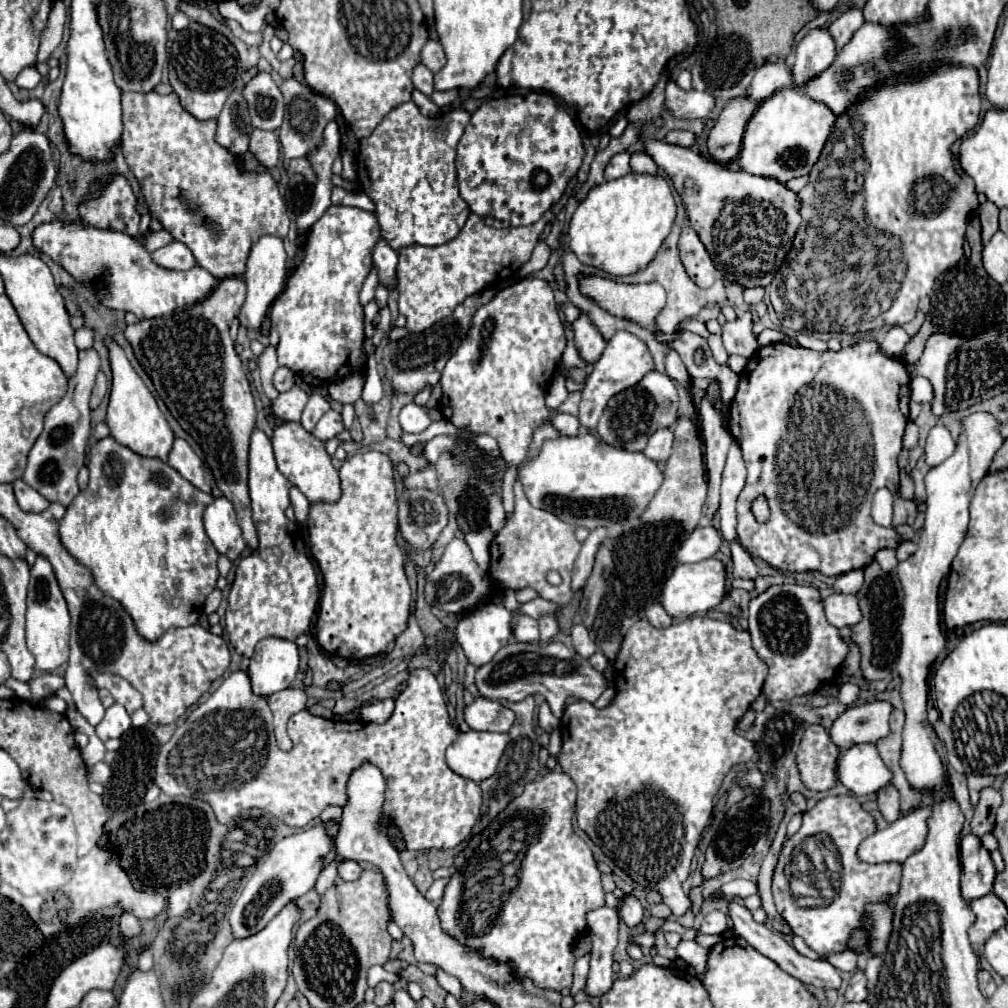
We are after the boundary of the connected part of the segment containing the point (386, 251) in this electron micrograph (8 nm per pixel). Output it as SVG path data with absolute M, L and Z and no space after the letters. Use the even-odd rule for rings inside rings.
M379 239L373 249L373 267L377 269L379 285L387 287L389 291L397 289L397 263L399 255L385 239Z

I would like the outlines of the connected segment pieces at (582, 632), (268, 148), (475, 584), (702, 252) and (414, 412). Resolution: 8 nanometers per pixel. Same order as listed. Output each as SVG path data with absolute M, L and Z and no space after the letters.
M575 625L571 629L571 639L573 639L573 647L581 657L591 657L597 651L597 645L591 641L587 629L583 625Z
M253 129L251 141L249 141L249 151L267 167L275 167L279 161L279 141L273 131L263 131L263 129Z
M457 535L445 549L445 555L441 561L433 567L433 571L427 575L425 583L425 599L429 605L435 605L447 613L461 613L469 611L473 607L479 607L489 601L489 581L485 577L487 571L483 571L477 561L473 559L473 553L469 545L465 543L463 535Z
M685 227L681 233L679 251L681 251L681 261L685 265L685 271L695 281L695 285L699 285L703 289L713 285L713 281L717 277L717 269L707 253L707 249L703 247L701 239L697 237L697 233L691 227Z
M405 405L399 413L399 425L403 433L423 433L431 425L431 419L423 407Z

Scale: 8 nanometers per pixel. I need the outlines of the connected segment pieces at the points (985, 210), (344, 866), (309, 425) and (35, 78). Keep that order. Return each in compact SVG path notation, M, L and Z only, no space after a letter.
M985 201L983 205L979 205L977 215L979 215L981 225L983 225L981 239L983 239L983 243L987 243L989 237L993 237L993 233L999 229L999 209L991 201Z
M341 861L337 873L343 881L355 881L361 875L361 867L355 861Z
M313 393L305 405L305 409L303 409L303 417L301 417L301 425L307 429L307 431L311 432L313 429L313 425L317 425L317 421L323 417L323 413L325 411L329 411L329 403L321 397L321 395L317 395L317 393Z
M29 65L29 67L25 67L25 69L19 73L19 77L15 79L15 85L21 87L21 89L33 89L41 79L43 79L43 77L39 75L37 67L35 67L35 65L33 65L33 67Z

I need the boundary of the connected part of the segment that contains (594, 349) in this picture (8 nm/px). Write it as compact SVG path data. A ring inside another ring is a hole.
M581 315L573 325L573 333L575 333L575 347L581 355L581 359L585 363L597 363L603 349L605 349L605 339L597 333L595 325L591 325L587 315Z

